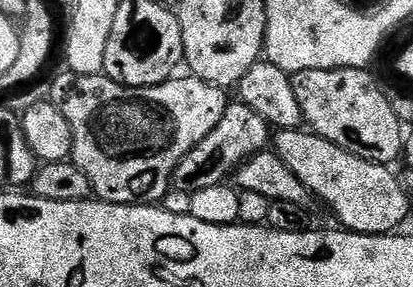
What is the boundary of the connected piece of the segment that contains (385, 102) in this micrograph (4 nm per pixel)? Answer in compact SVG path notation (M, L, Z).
M330 69L329 71L301 71L300 73L291 74L291 82L293 83L293 91L297 94L297 103L301 103L301 111L303 112L303 120L306 128L312 133L321 135L325 139L329 139L329 143L337 143L337 147L341 147L345 151L349 151L353 155L361 155L361 159L369 159L376 161L378 165L390 166L391 160L394 159L395 153L397 157L397 145L395 149L395 125L397 126L397 118L395 115L395 107L392 98L383 94L381 86L375 82L375 77L371 71L367 69Z

